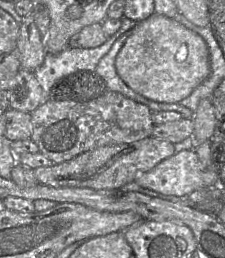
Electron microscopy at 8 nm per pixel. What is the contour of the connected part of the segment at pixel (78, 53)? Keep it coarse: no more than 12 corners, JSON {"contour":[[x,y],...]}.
{"contour":[[122,17],[120,28],[96,48],[68,46],[47,53],[34,71],[44,97],[59,79],[94,71],[122,34],[137,23]]}

